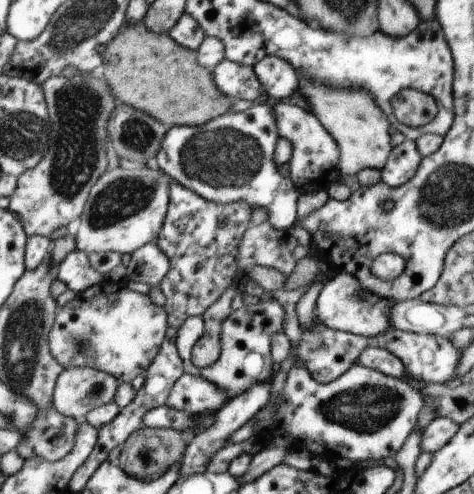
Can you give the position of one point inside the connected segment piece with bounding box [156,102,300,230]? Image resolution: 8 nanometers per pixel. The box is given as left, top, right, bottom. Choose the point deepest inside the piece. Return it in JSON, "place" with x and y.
{"place":[229,159]}

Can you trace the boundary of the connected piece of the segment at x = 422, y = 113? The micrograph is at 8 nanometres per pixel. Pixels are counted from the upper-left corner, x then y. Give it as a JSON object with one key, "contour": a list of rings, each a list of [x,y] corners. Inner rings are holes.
{"contour":[[[409,88],[397,92],[391,98],[394,117],[401,124],[411,128],[419,128],[430,123],[436,113],[436,102],[424,92]]]}

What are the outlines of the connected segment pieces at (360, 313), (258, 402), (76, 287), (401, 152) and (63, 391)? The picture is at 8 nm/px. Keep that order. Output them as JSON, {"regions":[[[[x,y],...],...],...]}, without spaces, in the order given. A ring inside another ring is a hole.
{"regions":[[[[337,272],[325,281],[314,306],[314,314],[321,324],[333,330],[345,331],[359,336],[372,337],[387,332],[391,326],[389,310],[395,306],[393,300],[385,300],[377,294],[371,294],[357,282],[355,276]]],[[[272,376],[269,380],[263,380],[263,382],[253,384],[253,388],[249,388],[249,392],[243,392],[241,396],[231,398],[227,404],[224,404],[215,412],[213,424],[207,426],[207,428],[205,428],[203,432],[199,432],[197,436],[193,436],[189,444],[187,444],[185,452],[183,453],[181,460],[179,460],[180,478],[201,474],[206,470],[206,466],[209,464],[209,460],[211,460],[211,455],[215,454],[220,448],[225,448],[225,446],[229,444],[233,432],[235,432],[241,425],[245,424],[247,420],[250,420],[252,416],[266,404],[267,400],[269,400],[271,380]]],[[[77,249],[69,252],[57,266],[56,280],[61,281],[74,294],[103,282],[103,275],[93,270],[88,256]]],[[[405,139],[393,148],[389,160],[385,160],[384,167],[380,170],[380,181],[389,188],[405,184],[415,174],[421,159],[415,141]]],[[[87,366],[63,369],[52,391],[53,409],[81,423],[86,412],[113,400],[117,385],[113,375]]]]}

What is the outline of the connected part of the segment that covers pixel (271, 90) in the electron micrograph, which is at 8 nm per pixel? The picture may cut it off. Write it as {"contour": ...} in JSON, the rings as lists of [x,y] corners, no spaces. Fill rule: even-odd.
{"contour":[[[265,56],[252,66],[259,84],[273,100],[295,100],[297,77],[291,64],[277,56]]]}

